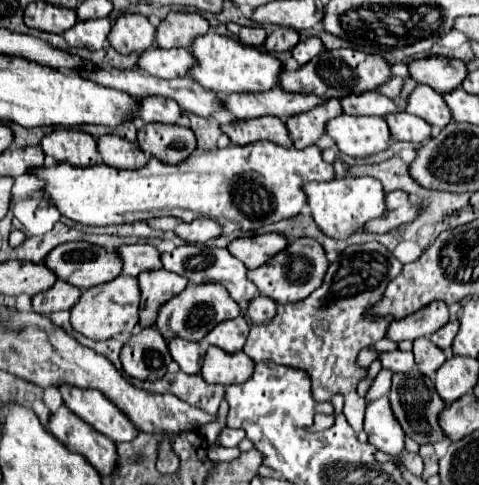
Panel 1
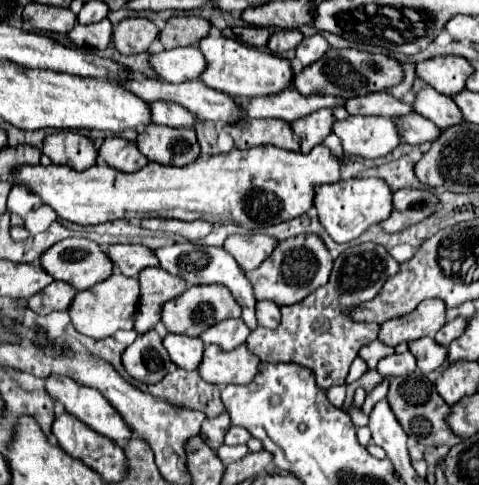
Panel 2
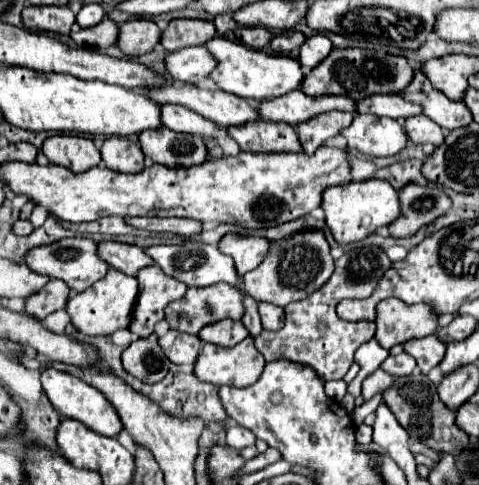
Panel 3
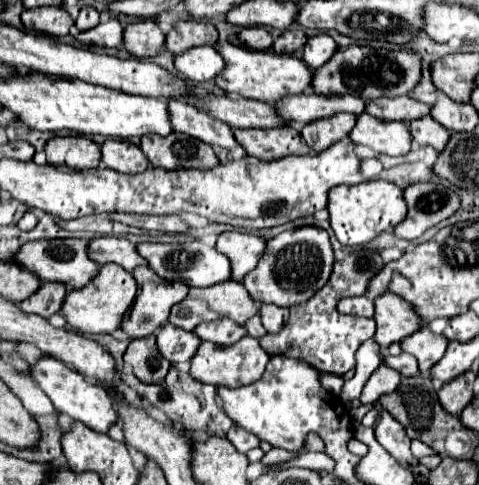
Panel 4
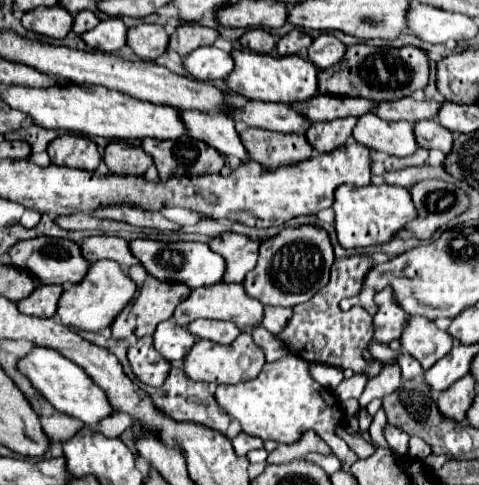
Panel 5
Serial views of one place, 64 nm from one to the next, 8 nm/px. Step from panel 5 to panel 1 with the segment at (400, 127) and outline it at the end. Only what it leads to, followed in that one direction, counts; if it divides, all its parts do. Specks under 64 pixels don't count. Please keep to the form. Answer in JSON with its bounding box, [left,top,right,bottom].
[326,114,392,158]

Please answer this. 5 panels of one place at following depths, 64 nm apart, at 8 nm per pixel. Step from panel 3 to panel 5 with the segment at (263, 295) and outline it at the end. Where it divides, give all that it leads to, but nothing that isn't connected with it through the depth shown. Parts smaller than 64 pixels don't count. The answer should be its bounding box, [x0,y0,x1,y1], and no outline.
[242,226,334,308]

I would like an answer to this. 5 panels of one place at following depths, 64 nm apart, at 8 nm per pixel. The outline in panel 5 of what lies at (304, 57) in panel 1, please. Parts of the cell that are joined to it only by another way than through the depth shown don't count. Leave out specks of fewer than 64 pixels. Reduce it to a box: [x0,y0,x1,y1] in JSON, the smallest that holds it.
[308,34,346,70]

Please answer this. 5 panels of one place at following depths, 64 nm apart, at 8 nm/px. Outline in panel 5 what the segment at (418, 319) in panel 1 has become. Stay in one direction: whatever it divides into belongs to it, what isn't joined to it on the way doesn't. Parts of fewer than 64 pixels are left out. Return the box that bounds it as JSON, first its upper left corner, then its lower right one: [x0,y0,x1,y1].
[374,288,408,344]

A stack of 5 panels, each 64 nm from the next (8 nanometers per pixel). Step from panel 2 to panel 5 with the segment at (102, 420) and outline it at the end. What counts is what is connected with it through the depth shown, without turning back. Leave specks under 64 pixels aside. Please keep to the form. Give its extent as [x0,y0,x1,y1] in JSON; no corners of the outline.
[18,346,112,424]

